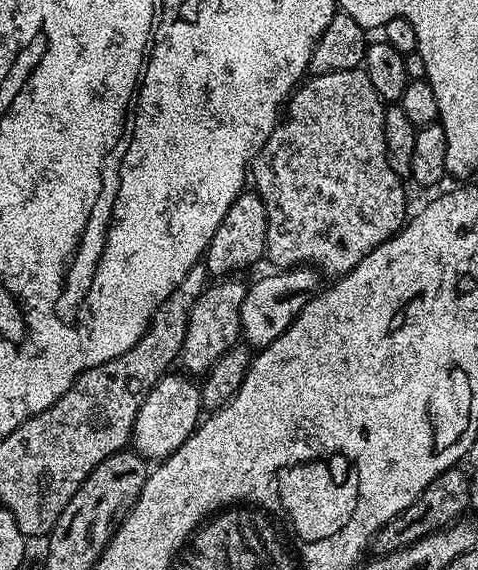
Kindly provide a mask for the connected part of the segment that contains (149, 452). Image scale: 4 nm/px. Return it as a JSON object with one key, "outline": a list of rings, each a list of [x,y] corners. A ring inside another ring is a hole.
{"outline":[[[167,372],[153,385],[135,416],[131,446],[146,460],[160,460],[174,454],[193,435],[203,414],[200,385],[184,373],[173,373]]]}

